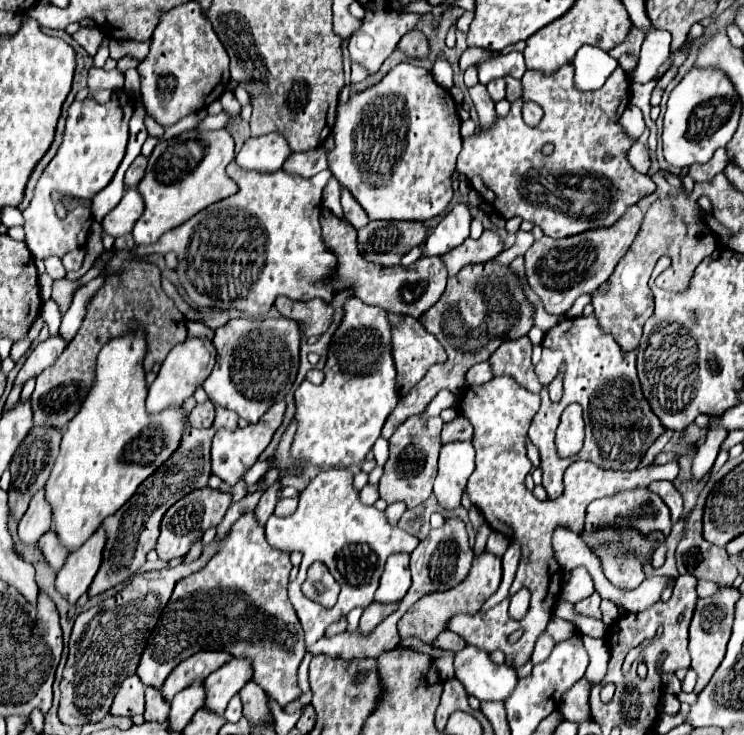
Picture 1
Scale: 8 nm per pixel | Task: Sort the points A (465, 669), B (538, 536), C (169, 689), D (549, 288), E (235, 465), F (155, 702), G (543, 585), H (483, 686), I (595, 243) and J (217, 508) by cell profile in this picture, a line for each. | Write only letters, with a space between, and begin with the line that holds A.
A H
B G
C
D I
E
F
J

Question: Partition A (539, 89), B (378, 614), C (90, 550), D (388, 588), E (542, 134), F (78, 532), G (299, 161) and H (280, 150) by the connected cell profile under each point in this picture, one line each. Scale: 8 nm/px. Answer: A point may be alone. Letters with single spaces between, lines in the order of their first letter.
A E
B
C
D
F
G
H

